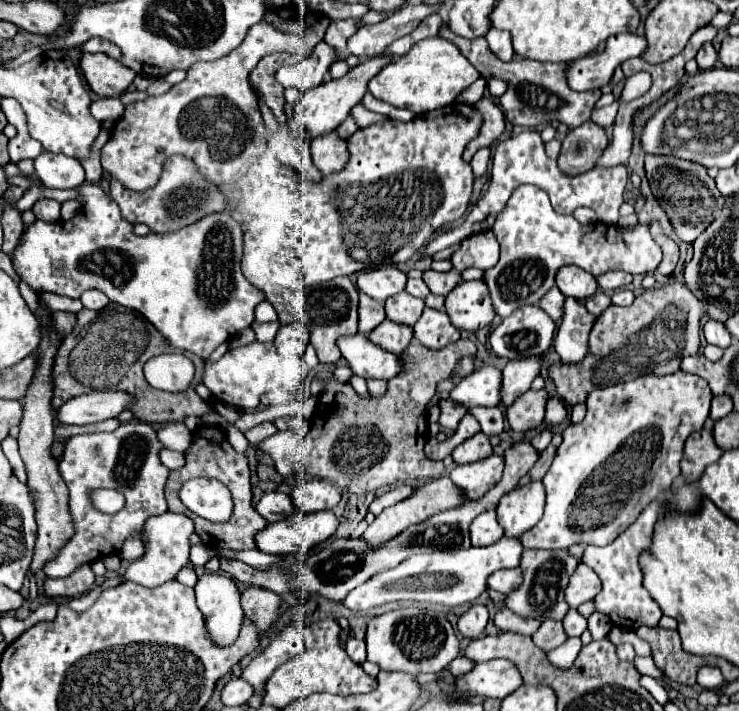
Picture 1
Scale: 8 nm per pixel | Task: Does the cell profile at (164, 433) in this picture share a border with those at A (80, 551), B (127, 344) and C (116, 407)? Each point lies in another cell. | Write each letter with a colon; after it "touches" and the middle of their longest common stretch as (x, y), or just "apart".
A: touches (159, 440)
B: touches (173, 421)
C: apart

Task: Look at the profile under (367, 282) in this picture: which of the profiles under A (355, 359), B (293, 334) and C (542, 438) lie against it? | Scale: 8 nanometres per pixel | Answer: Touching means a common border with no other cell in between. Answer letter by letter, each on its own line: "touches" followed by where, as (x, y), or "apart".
A: apart
B: apart
C: apart

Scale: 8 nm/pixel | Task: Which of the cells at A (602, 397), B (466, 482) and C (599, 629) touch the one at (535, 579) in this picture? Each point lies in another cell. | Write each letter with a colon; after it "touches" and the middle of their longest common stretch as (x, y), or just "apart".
A: touches (546, 548)
B: apart
C: apart

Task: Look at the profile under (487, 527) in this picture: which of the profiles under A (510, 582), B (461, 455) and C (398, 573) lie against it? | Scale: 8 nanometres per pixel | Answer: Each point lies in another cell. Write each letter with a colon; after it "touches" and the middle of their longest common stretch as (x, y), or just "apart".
A: apart
B: apart
C: touches (487, 545)

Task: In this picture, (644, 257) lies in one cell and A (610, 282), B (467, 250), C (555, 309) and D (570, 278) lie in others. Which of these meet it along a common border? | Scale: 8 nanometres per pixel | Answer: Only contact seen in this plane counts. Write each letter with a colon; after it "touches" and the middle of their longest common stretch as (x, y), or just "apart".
A: touches (615, 271)
B: touches (499, 250)
C: touches (545, 294)
D: touches (573, 265)

